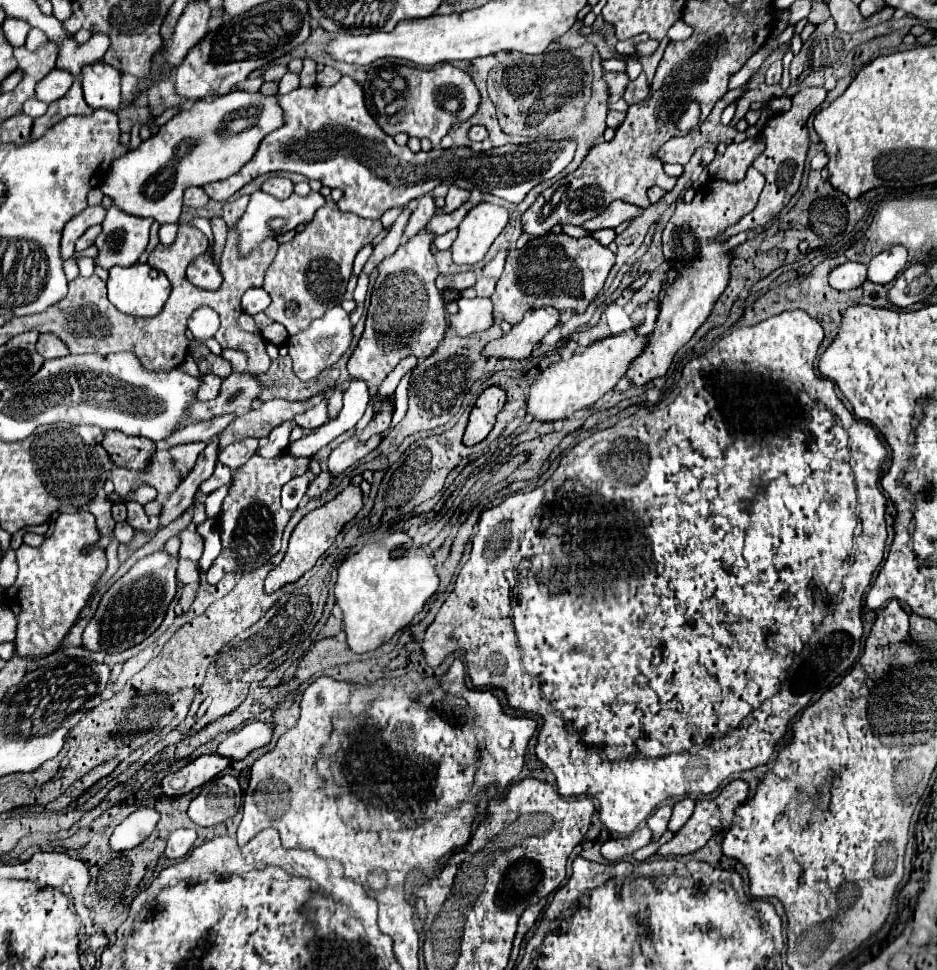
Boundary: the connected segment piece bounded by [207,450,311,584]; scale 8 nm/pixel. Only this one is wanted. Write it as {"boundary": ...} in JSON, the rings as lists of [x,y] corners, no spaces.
{"boundary":[[[289,450],[281,452],[275,458],[263,458],[255,454],[241,470],[235,474],[235,482],[229,488],[229,494],[223,500],[219,514],[219,534],[223,552],[217,556],[213,566],[207,572],[207,582],[217,584],[227,572],[245,572],[253,570],[259,564],[265,564],[281,548],[283,528],[289,522],[291,514],[281,508],[279,492],[295,476],[303,476],[309,470],[311,458],[295,456]]]}

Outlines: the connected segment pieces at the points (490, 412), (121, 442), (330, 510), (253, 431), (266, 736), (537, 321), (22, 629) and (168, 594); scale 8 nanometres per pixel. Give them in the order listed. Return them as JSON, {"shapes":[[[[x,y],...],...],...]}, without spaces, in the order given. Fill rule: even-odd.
{"shapes":[[[[489,386],[477,398],[463,436],[463,442],[467,446],[481,442],[491,432],[495,424],[495,414],[505,406],[505,402],[507,402],[507,392],[501,386]]],[[[107,430],[103,434],[103,448],[119,466],[143,470],[155,452],[155,442],[143,436],[125,436],[123,432]]],[[[349,484],[343,492],[339,492],[333,500],[329,500],[325,506],[309,512],[293,530],[291,538],[289,538],[289,548],[285,552],[285,558],[281,560],[279,566],[275,566],[269,576],[265,578],[265,592],[271,594],[275,590],[279,590],[281,586],[295,582],[299,576],[303,576],[307,570],[311,570],[317,562],[317,558],[335,542],[335,536],[341,532],[341,528],[355,518],[355,514],[363,508],[363,494],[359,486]]],[[[267,400],[261,404],[261,408],[257,410],[249,410],[241,416],[237,416],[237,428],[233,428],[229,424],[229,428],[225,430],[237,430],[237,440],[243,438],[265,438],[269,436],[269,432],[279,426],[281,422],[293,420],[297,414],[305,412],[309,406],[309,402],[289,402],[289,400]]],[[[249,722],[241,730],[231,732],[219,746],[217,754],[225,756],[229,760],[243,760],[251,750],[265,746],[271,740],[273,726],[269,722]]],[[[537,308],[529,310],[517,326],[513,326],[501,338],[485,346],[485,356],[503,356],[503,358],[527,358],[533,346],[559,324],[561,312],[557,308]]],[[[91,512],[59,514],[55,530],[39,548],[21,544],[17,548],[19,574],[11,588],[3,592],[3,604],[11,608],[17,618],[17,638],[15,650],[21,658],[43,658],[53,654],[75,620],[91,598],[95,584],[107,570],[107,558],[103,550],[91,550],[87,556],[81,554],[83,546],[95,544],[99,540],[99,530],[95,516]]],[[[155,552],[137,560],[101,598],[97,612],[83,632],[83,648],[91,652],[123,652],[151,636],[165,618],[167,606],[175,596],[177,560],[165,552]]]]}

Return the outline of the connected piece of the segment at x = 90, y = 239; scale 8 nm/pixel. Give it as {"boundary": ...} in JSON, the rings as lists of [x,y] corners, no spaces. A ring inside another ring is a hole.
{"boundary":[[[91,226],[89,230],[85,230],[85,234],[77,240],[77,252],[81,252],[81,250],[85,250],[85,248],[89,248],[93,242],[95,242],[95,238],[99,236],[99,232],[101,232],[101,226]]]}

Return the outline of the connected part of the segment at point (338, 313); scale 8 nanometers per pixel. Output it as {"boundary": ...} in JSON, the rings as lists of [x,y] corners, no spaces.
{"boundary":[[[341,306],[331,308],[329,312],[325,312],[323,318],[313,320],[313,324],[307,330],[287,340],[289,356],[293,360],[293,370],[301,380],[311,380],[319,376],[321,370],[335,364],[341,358],[341,354],[349,348],[349,344],[351,344],[351,322],[349,322],[349,314]]]}

